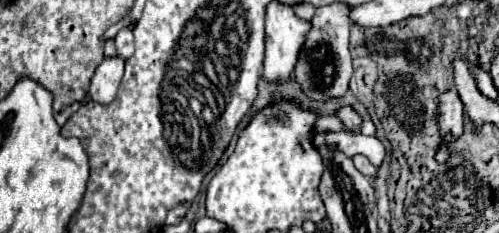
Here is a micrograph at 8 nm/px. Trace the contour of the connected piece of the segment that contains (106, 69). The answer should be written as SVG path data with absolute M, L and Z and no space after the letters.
M106 57L100 67L96 69L96 75L92 77L90 83L90 99L100 103L100 105L108 105L116 99L118 87L120 87L120 79L124 75L124 61L120 57Z

